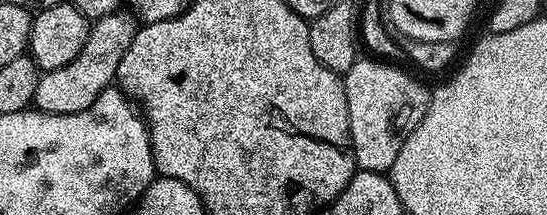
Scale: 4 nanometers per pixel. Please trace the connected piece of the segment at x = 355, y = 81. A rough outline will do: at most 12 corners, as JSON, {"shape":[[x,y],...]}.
{"shape":[[360,58],[342,77],[351,151],[390,173],[431,92]]}

